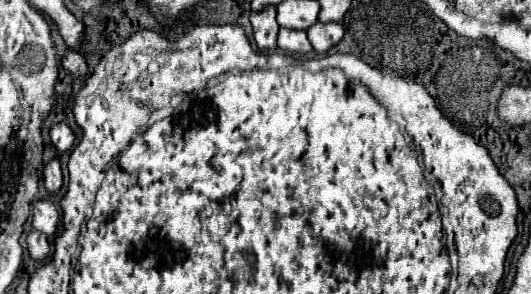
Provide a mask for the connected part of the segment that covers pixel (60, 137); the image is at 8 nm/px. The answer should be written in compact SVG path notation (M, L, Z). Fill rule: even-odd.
M65 122L51 126L49 136L51 136L53 146L55 146L59 152L65 152L65 150L71 150L71 148L73 148L75 134L73 134L73 130L71 130L71 128L69 128Z

